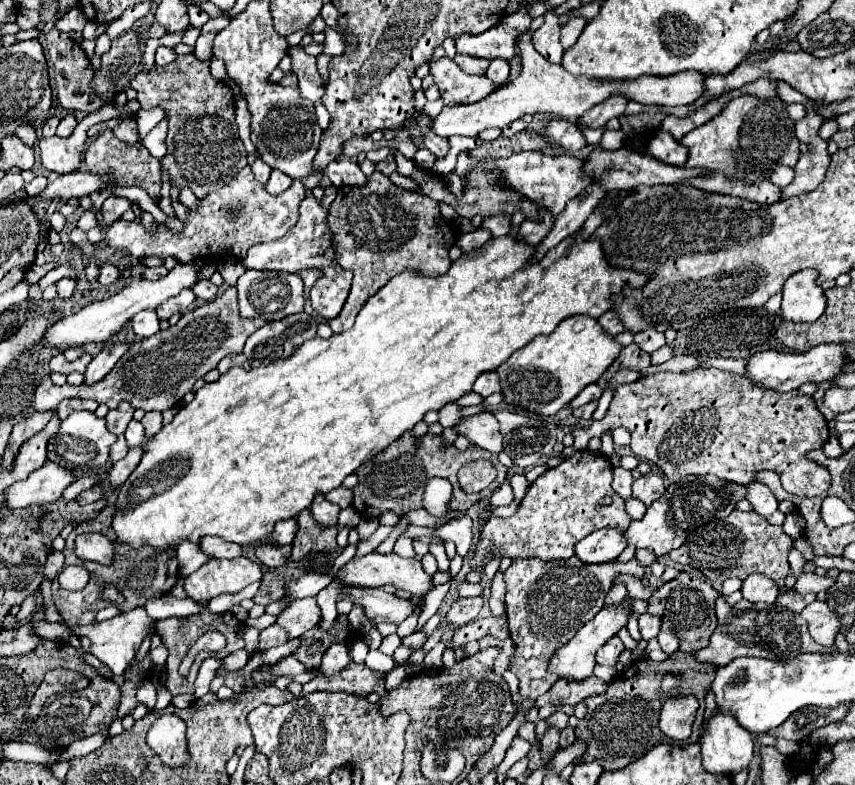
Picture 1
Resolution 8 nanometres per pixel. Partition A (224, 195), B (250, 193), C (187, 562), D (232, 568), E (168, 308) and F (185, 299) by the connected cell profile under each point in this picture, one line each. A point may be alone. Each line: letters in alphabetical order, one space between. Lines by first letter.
A B
C
D
E F

